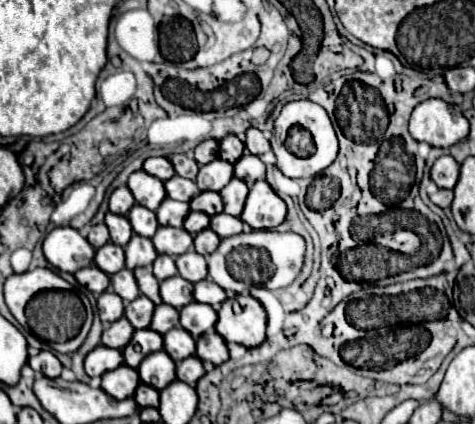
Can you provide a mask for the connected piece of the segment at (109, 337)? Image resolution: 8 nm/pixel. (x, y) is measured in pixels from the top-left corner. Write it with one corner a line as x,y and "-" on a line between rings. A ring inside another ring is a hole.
123,316
123,318
119,318
117,322
113,322
107,330
103,330
103,340
101,340
101,342
103,342
103,346
123,350
123,348
129,344
133,332
135,332
135,328
133,328
131,322

